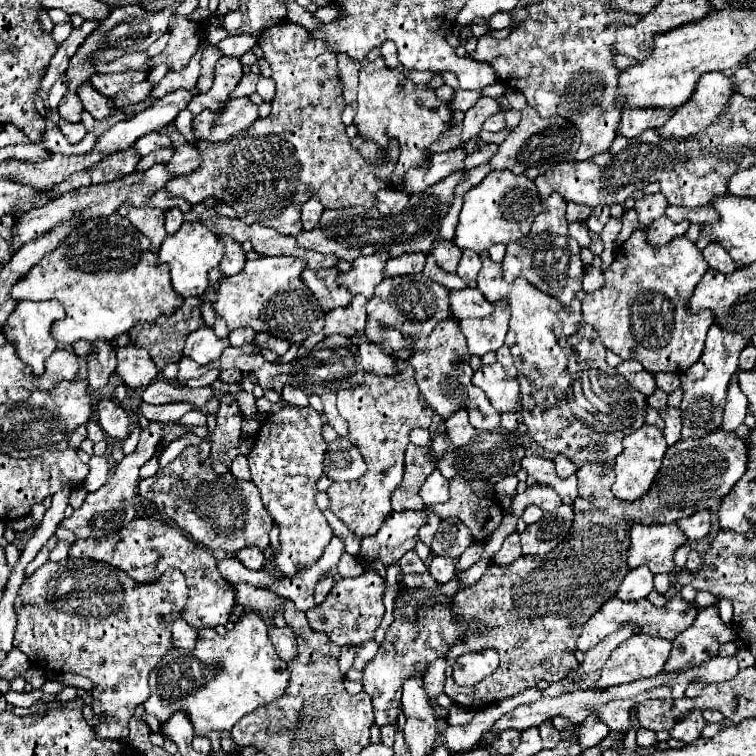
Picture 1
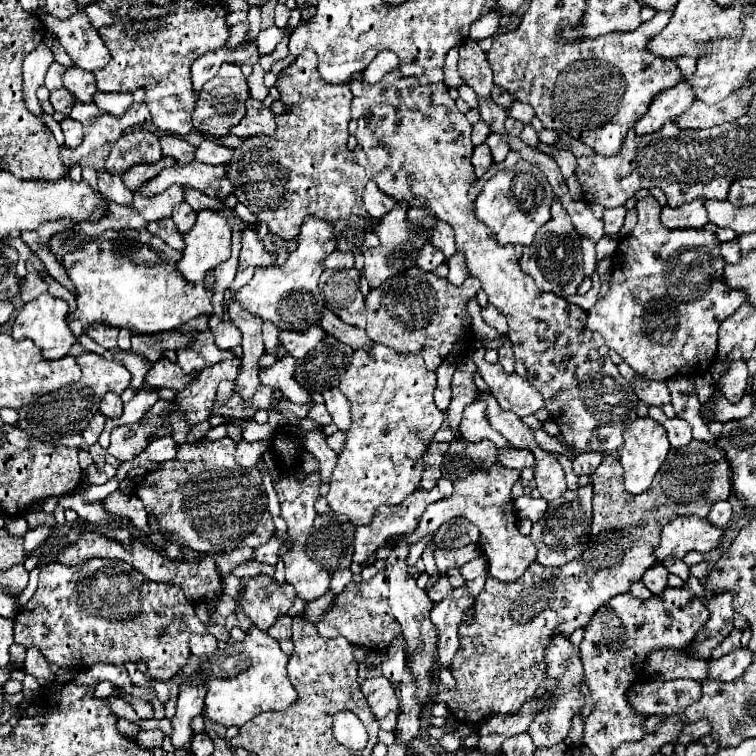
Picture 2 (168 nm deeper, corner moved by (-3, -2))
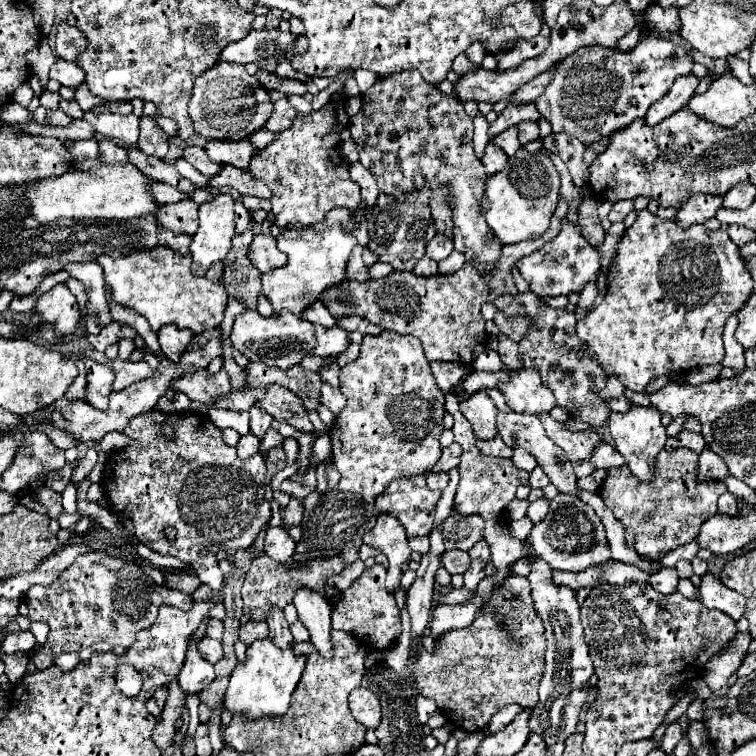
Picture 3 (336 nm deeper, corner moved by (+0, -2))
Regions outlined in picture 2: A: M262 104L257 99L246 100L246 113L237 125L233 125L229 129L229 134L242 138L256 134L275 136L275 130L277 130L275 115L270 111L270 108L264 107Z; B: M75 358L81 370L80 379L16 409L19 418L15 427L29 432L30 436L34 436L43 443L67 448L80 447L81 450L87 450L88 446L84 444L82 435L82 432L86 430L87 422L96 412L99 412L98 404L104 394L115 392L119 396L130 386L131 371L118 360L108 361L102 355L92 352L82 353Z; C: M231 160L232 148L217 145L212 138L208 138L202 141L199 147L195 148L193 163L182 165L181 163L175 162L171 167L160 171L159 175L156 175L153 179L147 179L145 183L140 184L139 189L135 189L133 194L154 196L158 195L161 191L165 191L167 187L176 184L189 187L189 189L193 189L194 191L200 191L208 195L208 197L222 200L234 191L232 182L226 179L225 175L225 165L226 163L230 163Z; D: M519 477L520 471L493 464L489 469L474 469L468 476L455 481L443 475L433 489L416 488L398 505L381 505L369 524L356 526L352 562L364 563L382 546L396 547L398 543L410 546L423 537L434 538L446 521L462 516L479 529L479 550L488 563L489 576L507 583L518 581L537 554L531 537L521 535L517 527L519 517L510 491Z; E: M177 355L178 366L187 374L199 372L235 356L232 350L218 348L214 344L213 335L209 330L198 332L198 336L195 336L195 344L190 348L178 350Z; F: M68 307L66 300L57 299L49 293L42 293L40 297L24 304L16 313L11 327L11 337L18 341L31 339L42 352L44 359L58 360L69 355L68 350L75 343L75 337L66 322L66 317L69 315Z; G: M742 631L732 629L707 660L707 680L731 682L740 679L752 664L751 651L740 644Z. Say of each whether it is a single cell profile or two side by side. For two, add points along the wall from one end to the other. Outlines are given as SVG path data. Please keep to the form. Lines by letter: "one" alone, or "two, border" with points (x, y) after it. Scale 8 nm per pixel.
A: one
B: one
C: two, border (193, 162), (222, 164), (224, 166)
D: two, border (453, 481), (452, 492), (432, 502), (409, 533), (391, 535), (384, 541), (385, 545)
E: one
F: one
G: two, border (740, 646), (722, 656), (710, 658)

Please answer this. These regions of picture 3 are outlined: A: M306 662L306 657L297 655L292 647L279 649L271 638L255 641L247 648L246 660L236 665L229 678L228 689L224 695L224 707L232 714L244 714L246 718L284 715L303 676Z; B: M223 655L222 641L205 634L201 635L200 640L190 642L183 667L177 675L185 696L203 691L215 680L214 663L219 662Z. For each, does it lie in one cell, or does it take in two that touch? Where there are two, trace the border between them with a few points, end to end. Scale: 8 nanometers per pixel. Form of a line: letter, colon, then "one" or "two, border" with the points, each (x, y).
A: one
B: two, border (197, 641), (199, 653), (213, 664)

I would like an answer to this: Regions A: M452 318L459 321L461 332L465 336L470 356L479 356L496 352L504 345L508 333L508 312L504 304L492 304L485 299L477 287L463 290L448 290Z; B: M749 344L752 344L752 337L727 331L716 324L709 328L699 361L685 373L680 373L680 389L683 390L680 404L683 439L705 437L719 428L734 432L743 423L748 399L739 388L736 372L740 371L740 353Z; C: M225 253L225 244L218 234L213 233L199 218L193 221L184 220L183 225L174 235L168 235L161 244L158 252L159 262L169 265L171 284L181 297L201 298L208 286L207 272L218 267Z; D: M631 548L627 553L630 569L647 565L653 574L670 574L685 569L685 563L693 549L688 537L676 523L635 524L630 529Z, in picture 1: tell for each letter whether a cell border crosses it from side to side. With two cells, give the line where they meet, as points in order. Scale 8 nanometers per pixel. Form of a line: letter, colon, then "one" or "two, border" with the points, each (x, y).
A: two, border (494, 304), (494, 310), (488, 316), (481, 318), (467, 317), (459, 321)
B: two, border (735, 373), (727, 384), (726, 402), (722, 412), (720, 427)
C: one
D: two, border (688, 543), (681, 544), (675, 550), (673, 554), (675, 569)

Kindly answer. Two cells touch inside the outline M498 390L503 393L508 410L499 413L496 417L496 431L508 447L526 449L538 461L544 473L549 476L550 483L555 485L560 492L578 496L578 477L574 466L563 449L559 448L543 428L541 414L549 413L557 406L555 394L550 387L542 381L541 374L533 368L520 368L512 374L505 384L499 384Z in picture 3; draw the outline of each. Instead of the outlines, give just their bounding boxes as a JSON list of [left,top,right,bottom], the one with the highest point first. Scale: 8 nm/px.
[[499,368,557,415],[496,409,578,496]]

